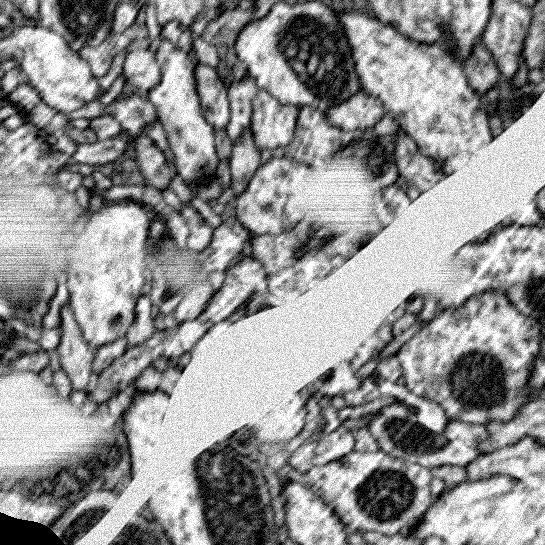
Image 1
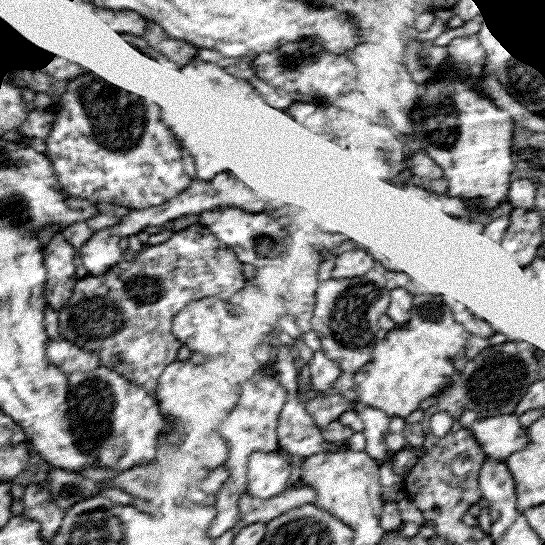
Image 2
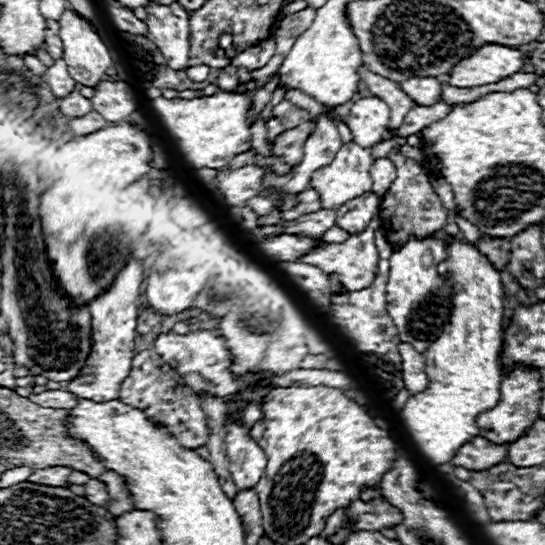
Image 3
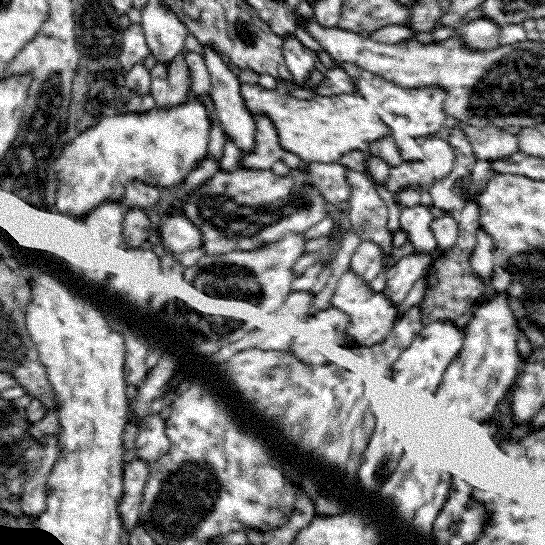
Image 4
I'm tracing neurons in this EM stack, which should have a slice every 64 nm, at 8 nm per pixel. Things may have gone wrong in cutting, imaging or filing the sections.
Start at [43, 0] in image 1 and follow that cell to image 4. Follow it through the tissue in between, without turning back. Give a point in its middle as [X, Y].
[530, 84]

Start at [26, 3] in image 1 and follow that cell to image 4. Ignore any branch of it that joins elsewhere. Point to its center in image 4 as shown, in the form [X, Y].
[481, 35]

